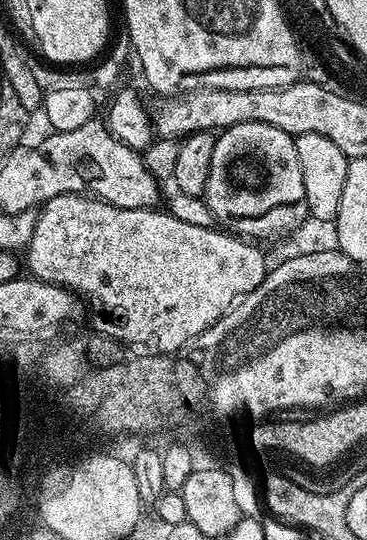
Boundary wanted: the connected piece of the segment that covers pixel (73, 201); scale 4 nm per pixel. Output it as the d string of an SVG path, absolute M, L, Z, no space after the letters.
M63 192L57 198L48 200L38 209L35 217L35 229L31 235L31 241L27 243L25 255L27 255L27 268L32 277L44 280L47 284L55 284L58 288L66 288L76 297L88 300L95 307L94 331L102 333L124 346L130 346L135 350L154 350L160 354L175 354L178 348L186 349L193 340L198 338L203 331L209 330L225 313L230 312L236 303L248 296L266 278L269 271L269 263L263 257L263 252L258 248L258 243L247 238L240 238L226 230L220 230L212 226L192 226L190 222L181 222L181 218L171 215L170 211L159 212L155 208L118 208L107 204L103 200L96 200L90 194L78 192Z

